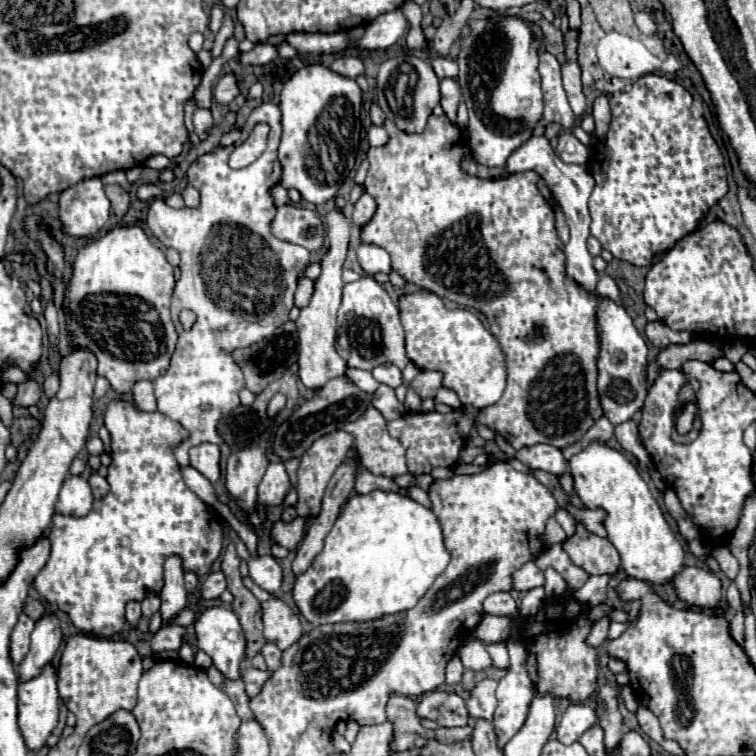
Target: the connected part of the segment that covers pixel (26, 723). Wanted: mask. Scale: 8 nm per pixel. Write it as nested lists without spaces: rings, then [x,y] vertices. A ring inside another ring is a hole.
[[[45,665],[41,673],[29,681],[21,681],[17,687],[19,699],[19,729],[31,751],[39,751],[45,745],[45,739],[51,735],[59,717],[59,691],[57,691],[57,669]]]

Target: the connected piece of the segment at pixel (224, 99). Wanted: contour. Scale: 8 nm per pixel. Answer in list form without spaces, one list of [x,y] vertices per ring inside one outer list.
[[[225,75],[225,77],[221,77],[219,83],[217,83],[215,89],[213,89],[213,97],[215,97],[217,103],[221,103],[221,105],[231,103],[237,95],[239,95],[239,87],[237,87],[237,81],[235,81],[235,75]]]

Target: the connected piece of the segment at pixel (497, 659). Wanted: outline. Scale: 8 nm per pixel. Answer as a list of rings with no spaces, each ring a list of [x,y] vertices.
[[[489,643],[489,645],[485,645],[485,649],[493,659],[493,667],[497,667],[497,669],[509,667],[509,653],[507,653],[505,643]]]

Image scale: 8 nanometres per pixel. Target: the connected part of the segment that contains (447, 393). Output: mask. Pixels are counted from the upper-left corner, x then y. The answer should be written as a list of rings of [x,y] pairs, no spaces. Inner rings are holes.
[[[441,387],[435,396],[436,403],[442,403],[454,409],[460,408],[462,403],[459,401],[456,393],[445,387]]]

